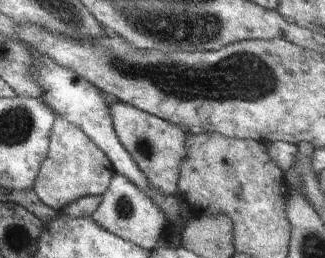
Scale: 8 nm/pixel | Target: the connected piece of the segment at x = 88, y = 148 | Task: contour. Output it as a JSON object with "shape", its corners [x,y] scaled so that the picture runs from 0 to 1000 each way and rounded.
{"shape":[[[172,446],[151,535],[151,585],[120,651],[105,744],[129,771],[135,791],[185,822],[200,791],[222,783],[228,771],[274,760],[314,760],[317,744],[326,744],[354,663],[354,651],[345,643],[338,620],[332,620],[326,597],[320,597],[252,504]]]}

